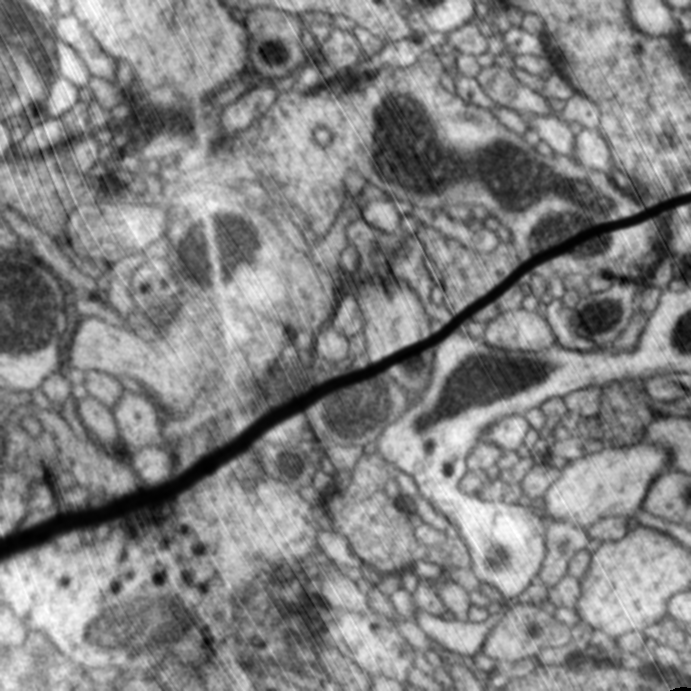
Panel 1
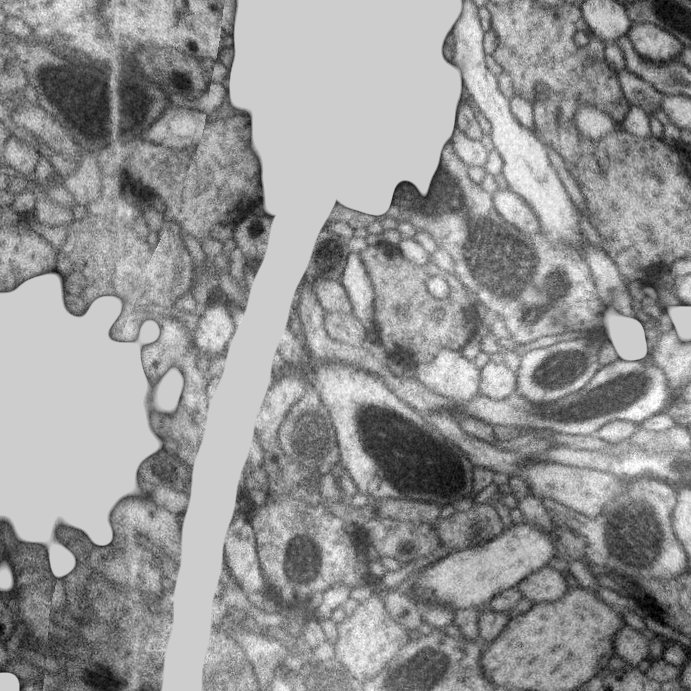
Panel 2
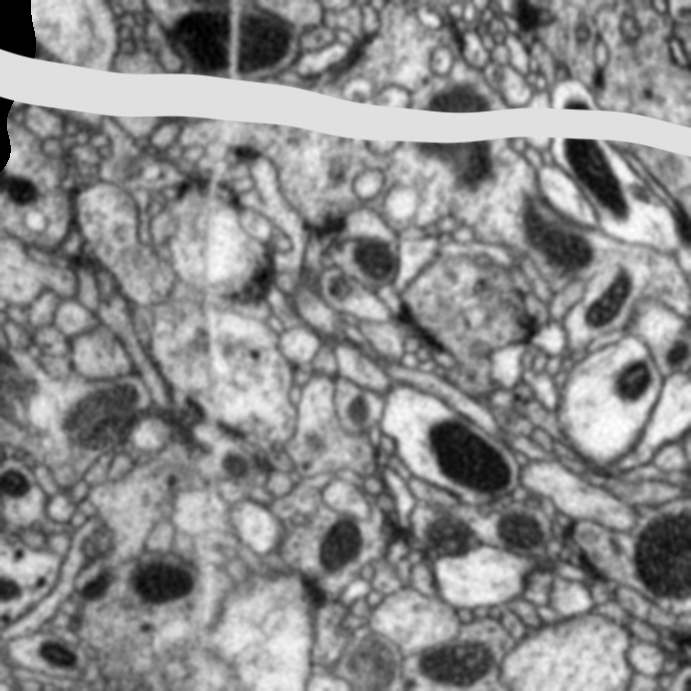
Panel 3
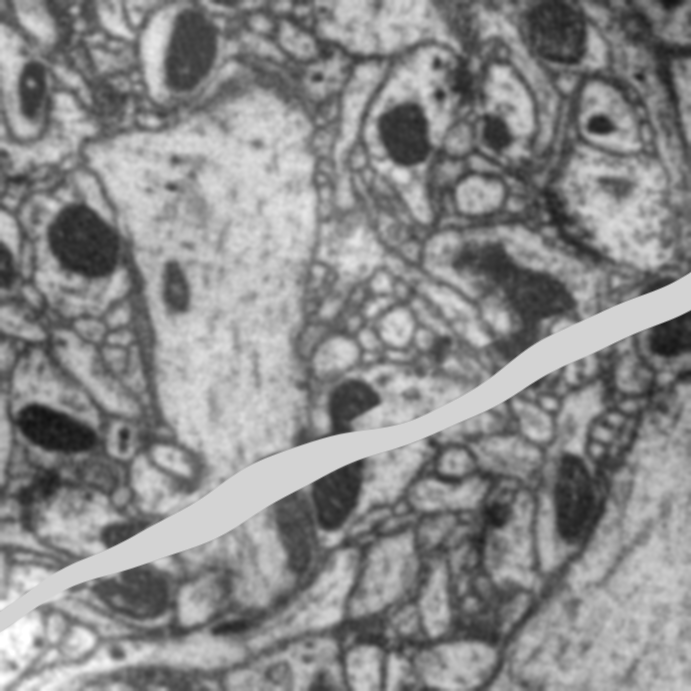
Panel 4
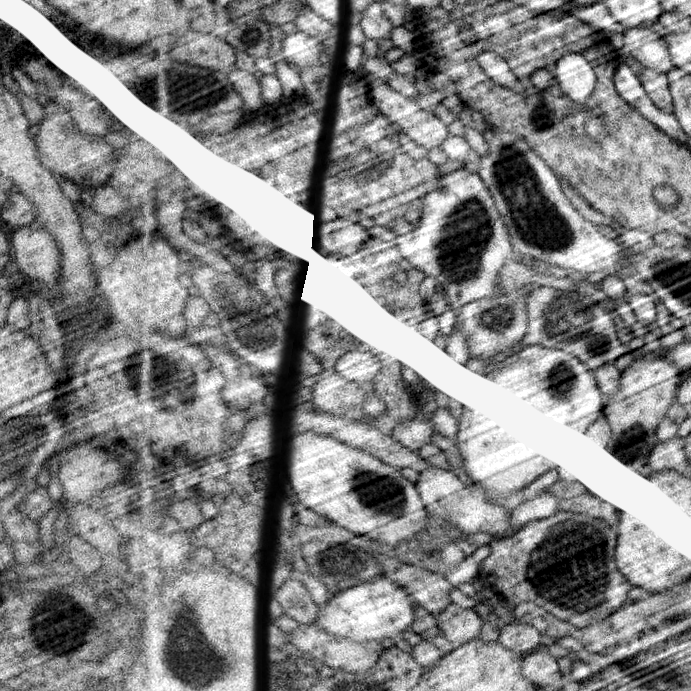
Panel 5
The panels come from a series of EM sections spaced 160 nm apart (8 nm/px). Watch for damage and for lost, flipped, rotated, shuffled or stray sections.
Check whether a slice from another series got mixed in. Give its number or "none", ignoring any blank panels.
4

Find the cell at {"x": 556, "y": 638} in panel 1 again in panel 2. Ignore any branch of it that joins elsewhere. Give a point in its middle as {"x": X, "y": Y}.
{"x": 435, "y": 676}

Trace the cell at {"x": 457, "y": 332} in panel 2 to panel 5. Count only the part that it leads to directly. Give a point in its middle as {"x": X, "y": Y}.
{"x": 378, "y": 287}

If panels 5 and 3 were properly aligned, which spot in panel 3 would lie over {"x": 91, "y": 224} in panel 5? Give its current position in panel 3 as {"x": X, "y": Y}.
{"x": 158, "y": 187}

